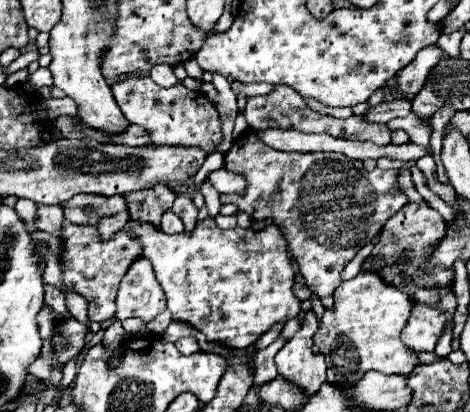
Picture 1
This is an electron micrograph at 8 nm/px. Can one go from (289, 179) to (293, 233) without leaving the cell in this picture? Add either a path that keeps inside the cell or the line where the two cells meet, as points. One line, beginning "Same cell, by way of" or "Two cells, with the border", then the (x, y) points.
Same cell, by way of (282, 223)

